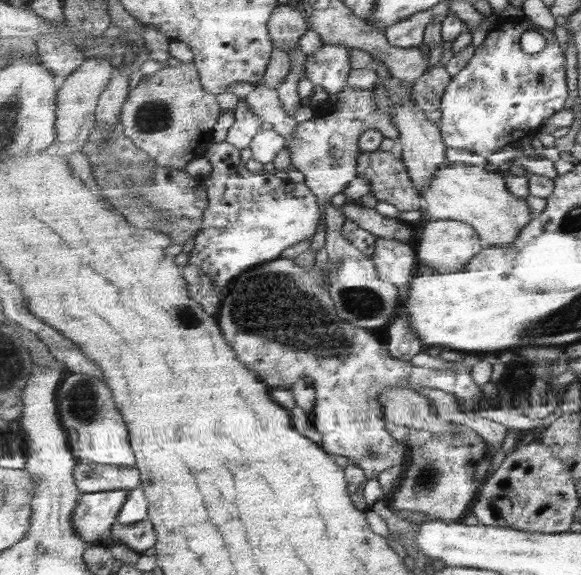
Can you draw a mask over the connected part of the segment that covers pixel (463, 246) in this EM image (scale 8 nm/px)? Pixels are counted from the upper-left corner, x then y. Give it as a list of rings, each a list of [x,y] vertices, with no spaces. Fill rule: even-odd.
[[[436,220],[428,221],[425,225],[416,255],[419,262],[428,266],[432,272],[448,274],[465,271],[469,267],[471,260],[485,249],[486,245],[481,240],[478,230],[474,226],[470,226],[468,222]]]

